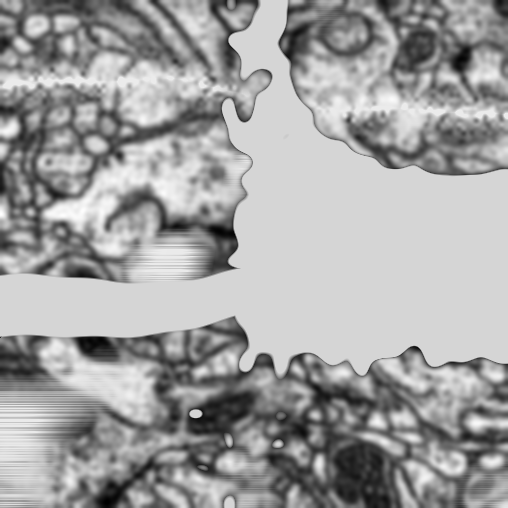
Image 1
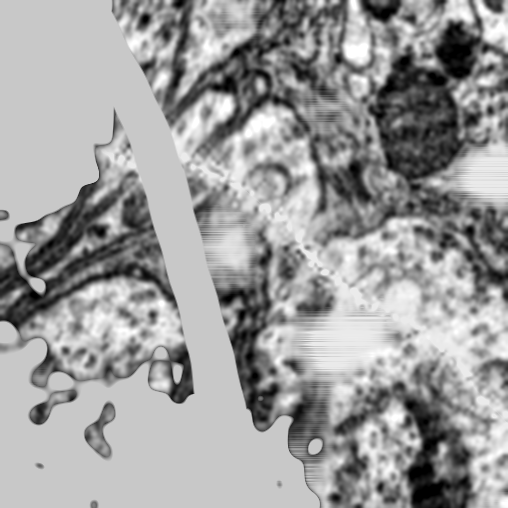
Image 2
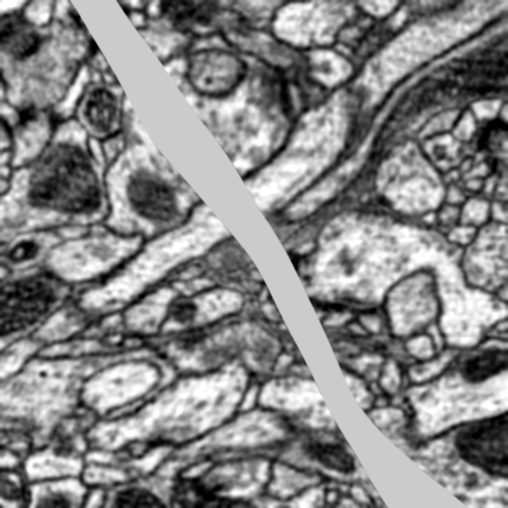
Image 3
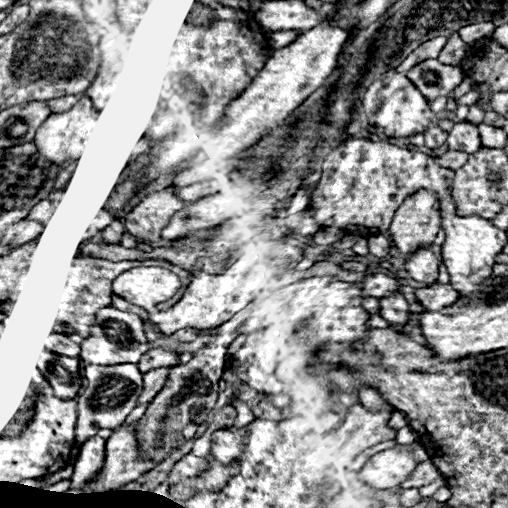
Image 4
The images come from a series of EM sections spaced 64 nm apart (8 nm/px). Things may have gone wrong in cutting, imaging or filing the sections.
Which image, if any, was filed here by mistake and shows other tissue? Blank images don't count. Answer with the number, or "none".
2

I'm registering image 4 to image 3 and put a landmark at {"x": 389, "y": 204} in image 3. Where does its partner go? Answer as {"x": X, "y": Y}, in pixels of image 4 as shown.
{"x": 382, "y": 128}

